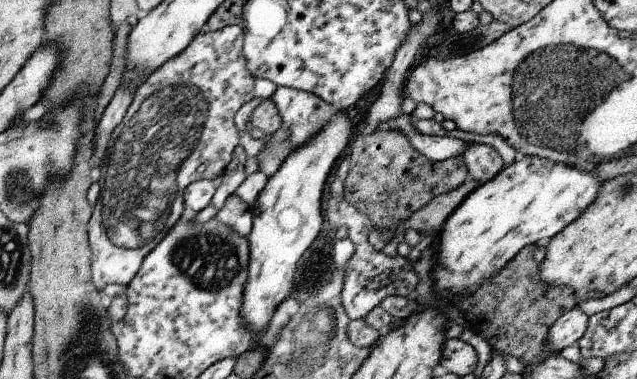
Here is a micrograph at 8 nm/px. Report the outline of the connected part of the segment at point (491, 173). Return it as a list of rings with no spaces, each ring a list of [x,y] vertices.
[[[468,141],[468,149],[462,156],[470,171],[470,177],[481,183],[494,179],[506,166],[498,151],[490,144]]]

